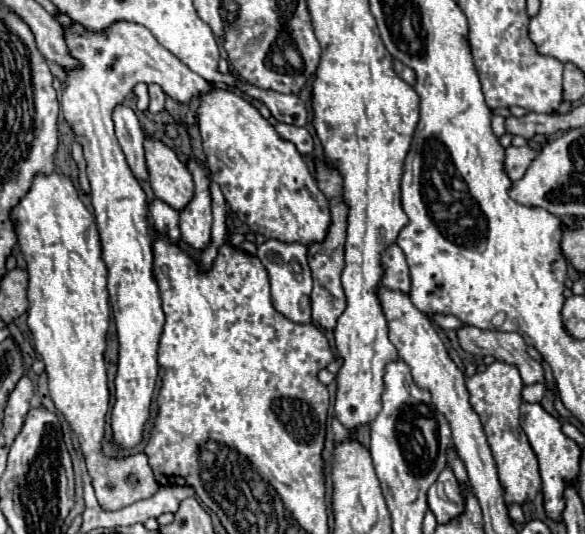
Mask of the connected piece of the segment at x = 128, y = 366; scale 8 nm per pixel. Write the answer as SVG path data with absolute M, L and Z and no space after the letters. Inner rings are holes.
M72 21L72 25L64 29L64 41L80 67L64 71L66 85L62 89L60 109L84 151L86 173L92 187L90 197L102 241L102 259L108 267L110 305L118 333L118 371L114 377L116 401L110 419L112 441L118 449L132 449L142 441L144 425L150 417L150 403L158 379L156 351L162 335L164 313L158 285L152 275L154 255L148 201L116 141L112 111L140 81L158 83L166 95L180 103L188 103L192 97L208 91L210 83L192 73L180 59L164 49L144 25L138 23L114 21L114 25L104 31L90 31Z

